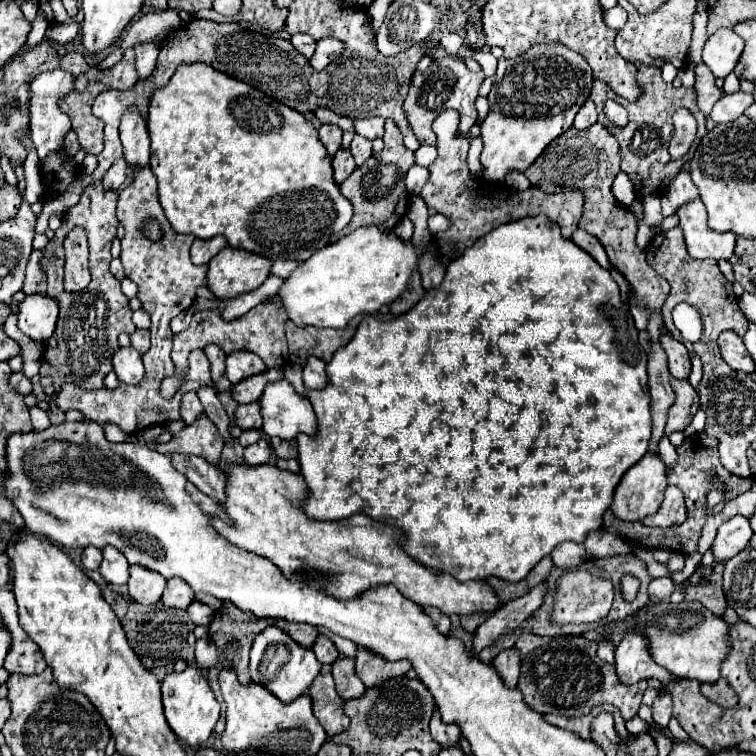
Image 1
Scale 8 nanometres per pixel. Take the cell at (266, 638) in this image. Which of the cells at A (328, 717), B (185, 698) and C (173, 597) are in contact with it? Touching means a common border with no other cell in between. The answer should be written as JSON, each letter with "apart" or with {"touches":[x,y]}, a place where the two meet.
{"A":{"touches":[311,683]},"B":"apart","C":"apart"}

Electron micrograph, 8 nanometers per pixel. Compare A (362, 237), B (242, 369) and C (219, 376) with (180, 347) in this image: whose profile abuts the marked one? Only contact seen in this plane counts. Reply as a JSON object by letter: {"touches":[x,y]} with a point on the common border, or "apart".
{"A":{"touches":[280,307]},"B":{"touches":[253,353]},"C":{"touches":[218,346]}}

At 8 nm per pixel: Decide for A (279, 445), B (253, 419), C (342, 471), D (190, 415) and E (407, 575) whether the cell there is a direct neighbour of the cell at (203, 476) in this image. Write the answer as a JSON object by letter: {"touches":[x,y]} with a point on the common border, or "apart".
{"A":"apart","B":"apart","C":"apart","D":"apart","E":{"touches":[225,489]}}

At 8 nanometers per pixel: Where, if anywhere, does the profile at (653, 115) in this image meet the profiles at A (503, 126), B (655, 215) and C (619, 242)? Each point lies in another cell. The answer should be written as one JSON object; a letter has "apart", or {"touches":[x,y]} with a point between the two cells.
{"A":{"touches":[591,88]},"B":{"touches":[651,194]},"C":{"touches":[615,139]}}

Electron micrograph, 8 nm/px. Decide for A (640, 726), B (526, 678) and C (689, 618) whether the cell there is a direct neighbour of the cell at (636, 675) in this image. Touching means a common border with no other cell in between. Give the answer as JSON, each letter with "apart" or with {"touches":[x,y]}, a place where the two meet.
{"A":"apart","B":{"touches":[622,681]},"C":{"touches":[649,649]}}

